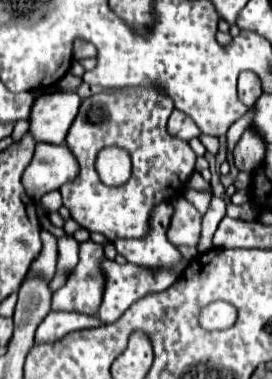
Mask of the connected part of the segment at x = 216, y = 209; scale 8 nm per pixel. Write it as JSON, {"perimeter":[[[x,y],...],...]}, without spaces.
{"perimeter":[[[212,199],[208,213],[202,217],[202,241],[198,245],[200,253],[212,247],[212,235],[224,217],[224,207],[226,207],[226,203],[222,199]]]}

